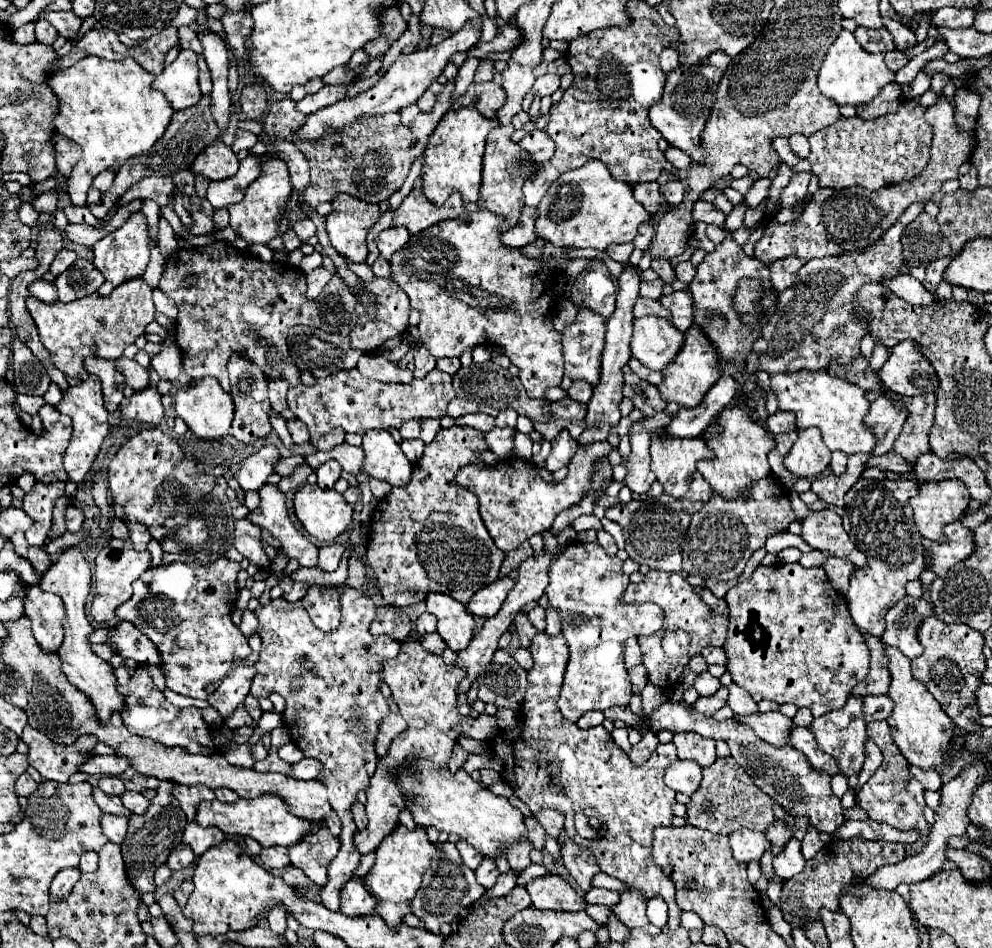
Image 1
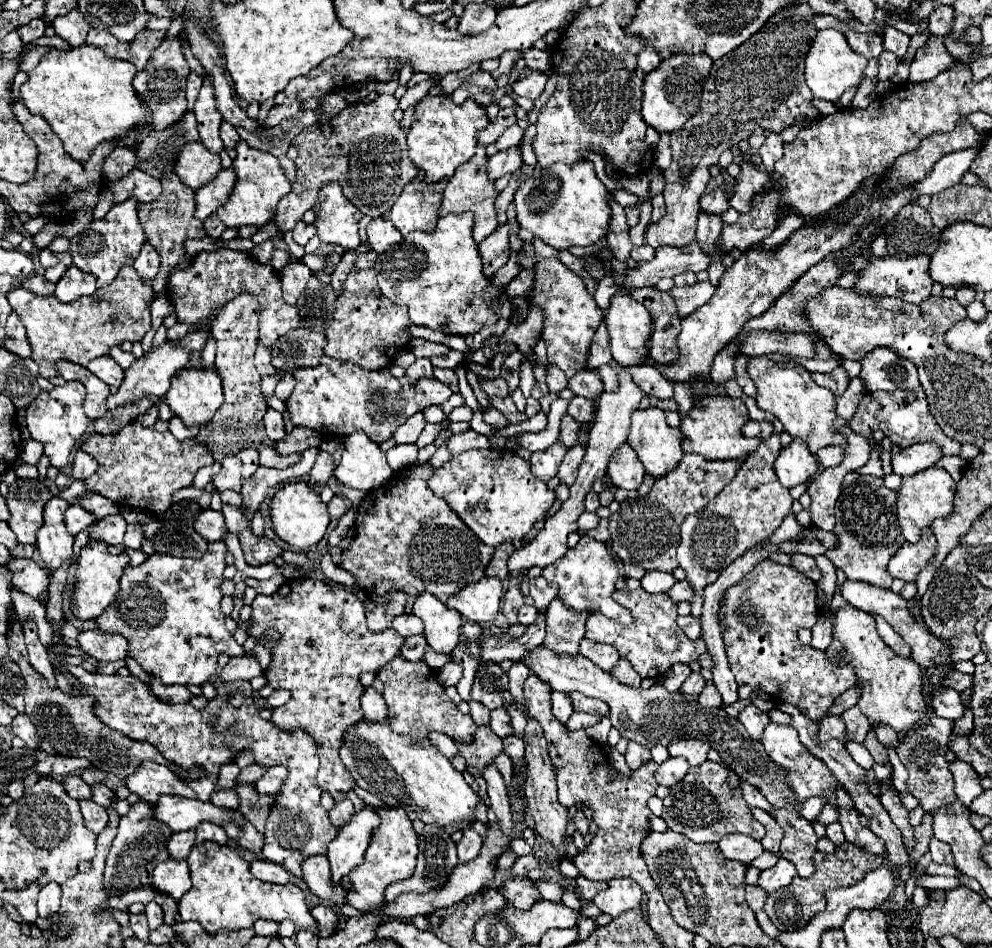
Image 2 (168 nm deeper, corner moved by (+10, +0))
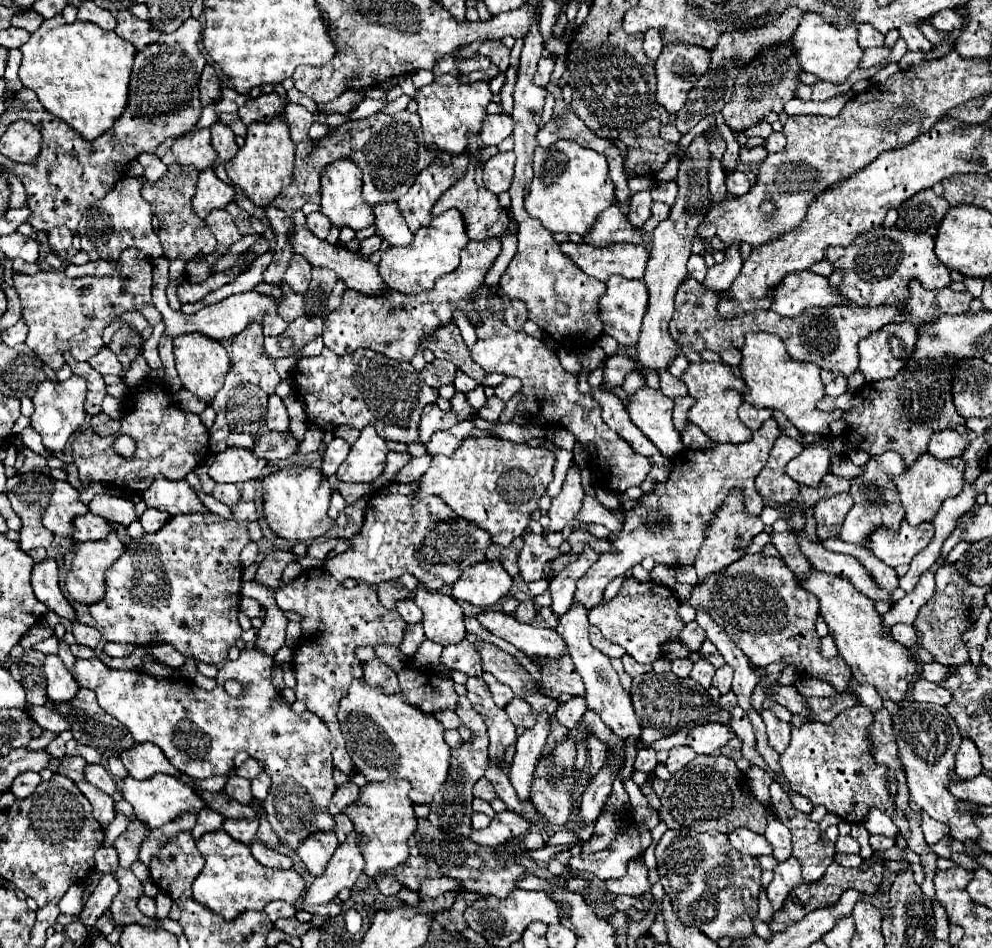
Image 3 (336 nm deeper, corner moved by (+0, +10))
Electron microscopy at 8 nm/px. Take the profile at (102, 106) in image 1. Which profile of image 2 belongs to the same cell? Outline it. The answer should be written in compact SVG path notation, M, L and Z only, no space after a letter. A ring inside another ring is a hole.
M79 45L71 49L51 49L45 53L41 63L29 73L29 81L21 85L21 99L27 105L27 109L35 115L41 115L47 119L51 129L59 135L63 141L65 151L79 163L89 161L95 147L103 141L111 141L117 147L133 147L151 131L151 109L141 99L141 95L133 87L133 77L137 75L137 69L123 59L107 57L101 49Z

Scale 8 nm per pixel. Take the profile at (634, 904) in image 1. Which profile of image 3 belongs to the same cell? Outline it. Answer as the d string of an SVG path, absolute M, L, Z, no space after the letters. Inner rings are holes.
M635 857L633 861L629 861L627 867L627 875L623 879L615 879L615 881L607 881L605 883L607 889L615 895L631 895L631 897L641 897L651 889L651 883L647 879L647 865Z

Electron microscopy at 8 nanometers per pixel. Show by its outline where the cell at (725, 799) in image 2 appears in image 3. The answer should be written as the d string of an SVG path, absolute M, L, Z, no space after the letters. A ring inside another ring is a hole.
M697 755L687 767L683 767L681 771L677 771L669 781L667 787L661 795L661 809L659 809L659 819L669 827L669 829L693 829L697 833L705 833L705 831L721 831L725 835L729 835L733 829L737 827L747 827L755 833L763 833L767 827L767 817L765 817L765 807L755 801L749 785L747 785L747 777L737 769L735 761L719 755Z

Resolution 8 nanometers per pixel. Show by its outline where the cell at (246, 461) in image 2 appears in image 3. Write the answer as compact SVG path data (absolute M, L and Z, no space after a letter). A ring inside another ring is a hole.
M227 449L215 455L209 477L217 483L239 483L261 479L267 463L259 461L249 449Z

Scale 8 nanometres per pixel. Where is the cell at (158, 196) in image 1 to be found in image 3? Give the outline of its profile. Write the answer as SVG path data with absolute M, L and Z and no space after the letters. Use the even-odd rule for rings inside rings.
M141 153L141 155L137 157L137 161L139 161L139 163L143 165L143 169L145 169L143 179L147 179L149 183L155 183L157 179L165 177L165 173L167 173L167 165L165 165L157 155Z

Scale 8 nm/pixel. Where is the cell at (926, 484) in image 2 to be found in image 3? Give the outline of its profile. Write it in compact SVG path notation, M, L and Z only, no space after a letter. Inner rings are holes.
M925 453L923 457L919 457L919 461L915 461L915 465L907 467L901 475L893 477L891 481L895 483L895 487L899 491L901 503L903 503L905 513L907 513L907 521L911 525L919 525L923 521L933 521L937 511L941 509L943 501L947 497L959 495L959 491L963 489L963 471L965 471L963 459L939 461L933 455Z

